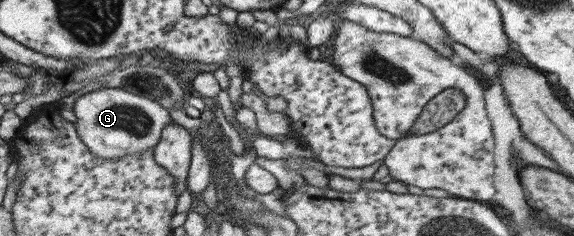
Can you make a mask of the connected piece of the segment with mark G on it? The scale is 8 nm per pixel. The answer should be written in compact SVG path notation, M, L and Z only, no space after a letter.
M101 87L74 100L75 122L73 124L77 136L81 138L81 142L91 154L105 160L117 160L121 156L145 152L157 144L161 130L172 122L168 112L162 107L159 102L149 100L145 96L120 88Z

